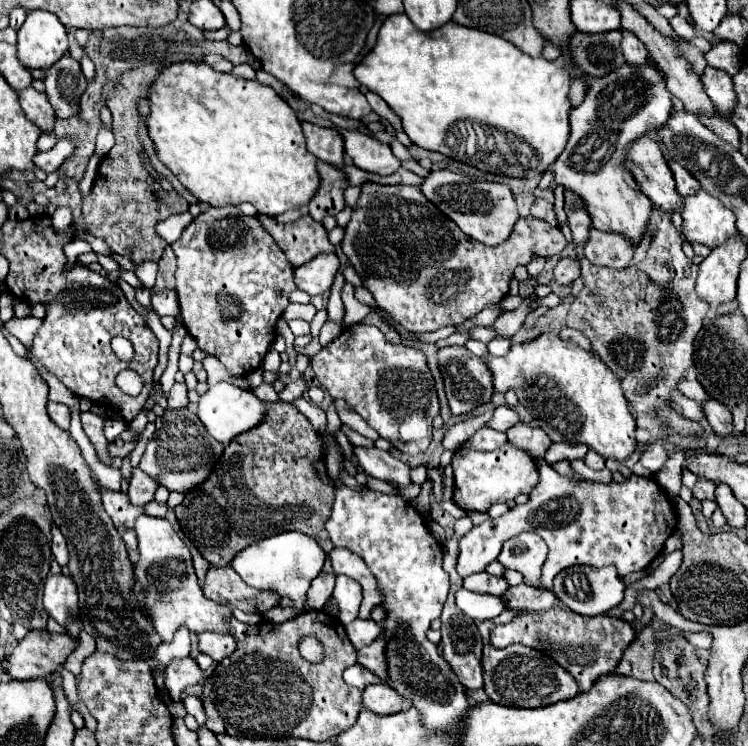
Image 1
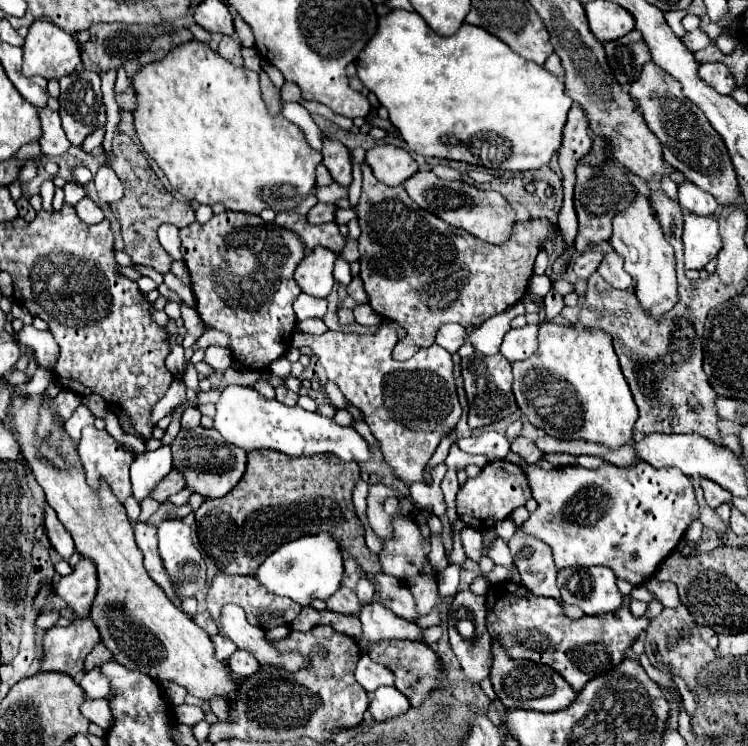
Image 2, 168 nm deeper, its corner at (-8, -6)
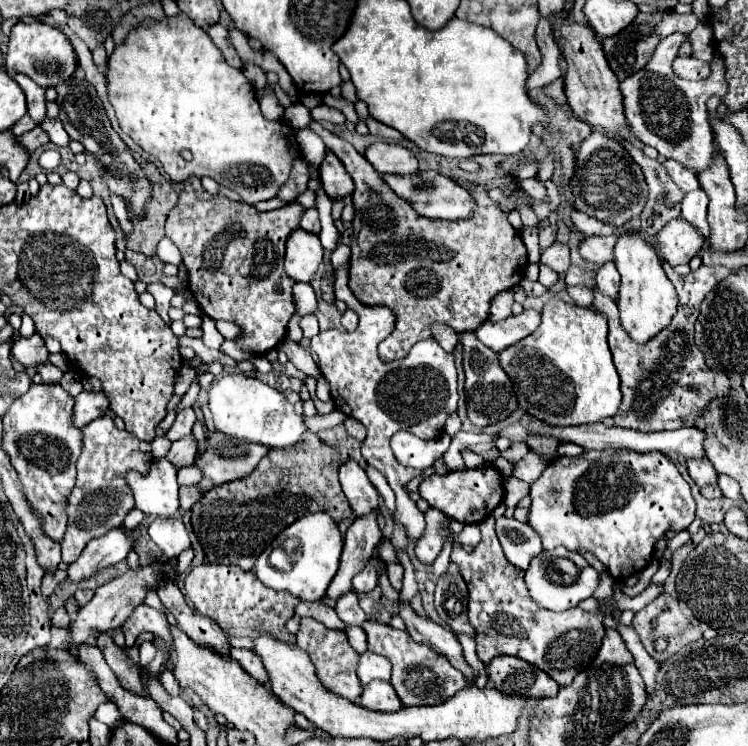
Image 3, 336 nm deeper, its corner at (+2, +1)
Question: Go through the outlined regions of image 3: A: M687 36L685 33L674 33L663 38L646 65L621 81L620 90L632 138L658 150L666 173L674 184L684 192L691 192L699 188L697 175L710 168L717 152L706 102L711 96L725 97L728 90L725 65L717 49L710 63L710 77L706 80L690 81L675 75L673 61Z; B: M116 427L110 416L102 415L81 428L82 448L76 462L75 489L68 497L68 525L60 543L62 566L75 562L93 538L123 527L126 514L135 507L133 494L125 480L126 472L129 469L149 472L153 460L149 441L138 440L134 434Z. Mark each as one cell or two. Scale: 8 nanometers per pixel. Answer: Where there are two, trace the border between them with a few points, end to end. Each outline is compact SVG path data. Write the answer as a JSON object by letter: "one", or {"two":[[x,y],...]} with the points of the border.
{"A":{"two":[[664,160],[666,158],[674,159],[696,175]]},"B":"one"}

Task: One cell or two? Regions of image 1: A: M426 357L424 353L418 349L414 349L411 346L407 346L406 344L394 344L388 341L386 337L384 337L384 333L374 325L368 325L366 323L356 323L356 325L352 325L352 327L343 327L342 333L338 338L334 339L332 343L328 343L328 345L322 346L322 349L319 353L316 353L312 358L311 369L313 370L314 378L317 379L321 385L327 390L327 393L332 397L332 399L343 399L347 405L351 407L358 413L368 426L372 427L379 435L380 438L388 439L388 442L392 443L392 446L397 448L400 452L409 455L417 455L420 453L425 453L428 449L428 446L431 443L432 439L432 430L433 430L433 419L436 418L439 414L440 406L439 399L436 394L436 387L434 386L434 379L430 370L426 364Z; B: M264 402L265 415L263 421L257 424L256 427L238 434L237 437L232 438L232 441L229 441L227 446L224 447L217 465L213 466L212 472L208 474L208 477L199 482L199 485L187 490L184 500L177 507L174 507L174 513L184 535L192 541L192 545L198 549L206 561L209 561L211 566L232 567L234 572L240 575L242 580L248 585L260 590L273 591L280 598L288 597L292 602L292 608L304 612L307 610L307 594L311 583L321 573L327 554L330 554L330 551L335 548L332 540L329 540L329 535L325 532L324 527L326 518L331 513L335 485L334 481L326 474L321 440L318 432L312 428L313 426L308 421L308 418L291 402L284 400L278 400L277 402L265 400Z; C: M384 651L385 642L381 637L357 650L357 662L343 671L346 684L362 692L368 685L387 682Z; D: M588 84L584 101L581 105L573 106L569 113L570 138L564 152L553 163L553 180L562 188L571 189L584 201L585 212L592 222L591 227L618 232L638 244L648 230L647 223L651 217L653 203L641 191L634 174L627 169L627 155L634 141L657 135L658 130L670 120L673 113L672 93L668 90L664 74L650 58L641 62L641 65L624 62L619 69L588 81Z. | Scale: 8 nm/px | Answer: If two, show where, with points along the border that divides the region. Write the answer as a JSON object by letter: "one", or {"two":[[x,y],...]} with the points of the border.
{"A":"one","B":{"two":[[327,553],[311,537],[299,531],[285,530],[247,544],[231,559],[229,565]]},"C":{"two":[[357,662],[373,672],[381,681]]},"D":"one"}

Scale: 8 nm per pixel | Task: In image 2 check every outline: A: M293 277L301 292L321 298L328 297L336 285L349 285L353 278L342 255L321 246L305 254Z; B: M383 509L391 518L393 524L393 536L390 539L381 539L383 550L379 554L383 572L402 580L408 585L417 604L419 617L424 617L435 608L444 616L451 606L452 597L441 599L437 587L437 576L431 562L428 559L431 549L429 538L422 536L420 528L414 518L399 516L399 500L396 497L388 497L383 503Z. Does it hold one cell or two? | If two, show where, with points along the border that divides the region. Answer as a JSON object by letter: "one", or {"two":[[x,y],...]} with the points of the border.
{"A":{"two":[[336,254],[332,268],[332,275],[336,284]]},"B":"one"}

